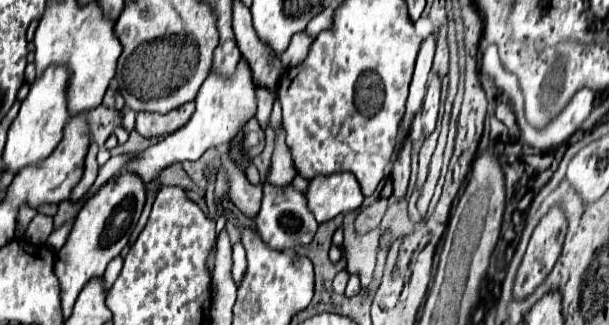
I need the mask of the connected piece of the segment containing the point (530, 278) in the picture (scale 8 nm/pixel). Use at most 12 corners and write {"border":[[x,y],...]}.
{"border":[[552,207],[534,229],[512,299],[540,287],[560,257],[566,217]]}

